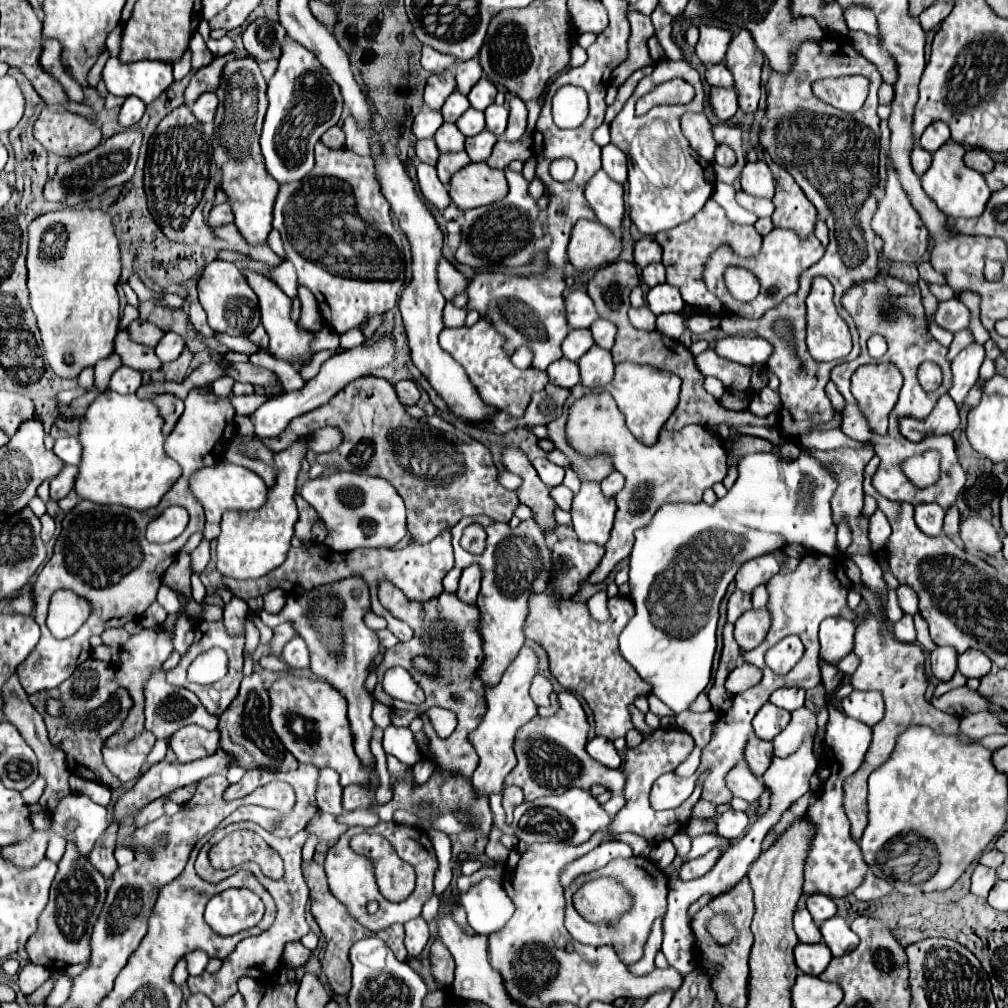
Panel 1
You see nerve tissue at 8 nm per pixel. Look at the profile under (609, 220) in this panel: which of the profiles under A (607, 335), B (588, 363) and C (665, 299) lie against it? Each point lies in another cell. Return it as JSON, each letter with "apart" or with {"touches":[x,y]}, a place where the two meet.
{"A":"apart","B":"apart","C":"apart"}

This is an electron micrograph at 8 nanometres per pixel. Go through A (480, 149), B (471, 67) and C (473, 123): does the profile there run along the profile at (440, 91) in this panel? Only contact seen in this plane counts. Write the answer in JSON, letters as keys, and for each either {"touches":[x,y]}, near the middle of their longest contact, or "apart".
{"A":"apart","B":{"touches":[455,77]},"C":"apart"}

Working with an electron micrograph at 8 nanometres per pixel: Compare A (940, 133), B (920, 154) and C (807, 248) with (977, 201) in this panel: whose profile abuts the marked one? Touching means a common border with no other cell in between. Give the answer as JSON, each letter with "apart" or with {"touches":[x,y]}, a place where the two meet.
{"A":{"touches":[941,145]},"B":{"touches":[929,166]},"C":"apart"}

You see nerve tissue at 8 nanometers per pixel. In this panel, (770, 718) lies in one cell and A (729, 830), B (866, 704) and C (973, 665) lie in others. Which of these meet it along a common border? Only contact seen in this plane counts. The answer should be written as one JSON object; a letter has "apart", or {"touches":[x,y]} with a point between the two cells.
{"A":"apart","B":"apart","C":"apart"}

